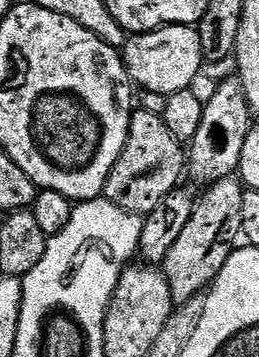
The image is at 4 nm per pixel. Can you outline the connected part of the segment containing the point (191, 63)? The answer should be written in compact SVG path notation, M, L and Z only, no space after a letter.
M193 26L161 27L155 31L145 31L143 35L131 34L120 54L135 88L164 96L191 90L204 68L200 37Z

